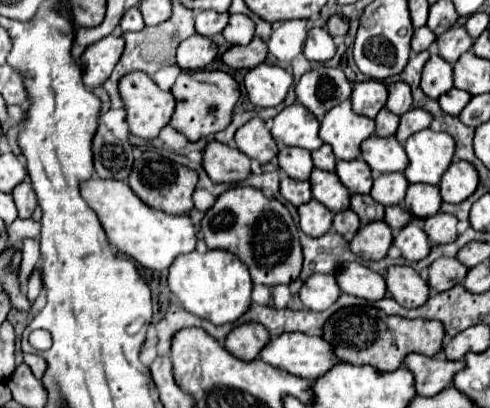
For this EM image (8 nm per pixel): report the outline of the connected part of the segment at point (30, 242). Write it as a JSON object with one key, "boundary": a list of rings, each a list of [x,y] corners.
{"boundary":[[[33,238],[23,240],[21,250],[23,250],[23,262],[21,262],[21,266],[19,266],[17,280],[19,280],[19,286],[23,288],[23,286],[27,284],[27,280],[29,280],[29,276],[31,276],[31,272],[35,270],[35,266],[37,266],[41,254],[39,254],[39,242],[33,240]]]}

